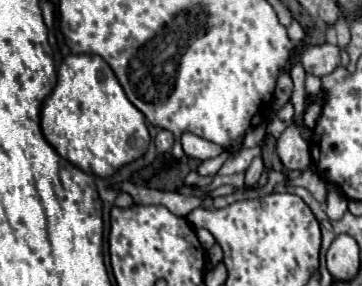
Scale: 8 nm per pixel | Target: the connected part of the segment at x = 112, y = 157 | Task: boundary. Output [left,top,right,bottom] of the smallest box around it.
[40,55,150,177]

